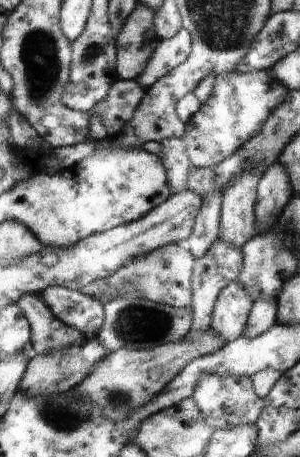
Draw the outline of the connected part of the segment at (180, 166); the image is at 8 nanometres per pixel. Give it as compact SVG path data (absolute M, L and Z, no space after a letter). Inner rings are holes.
M171 139L165 141L165 165L167 171L171 173L170 187L175 189L174 194L189 191L189 173L192 169L193 161L185 153L185 141L183 139Z

